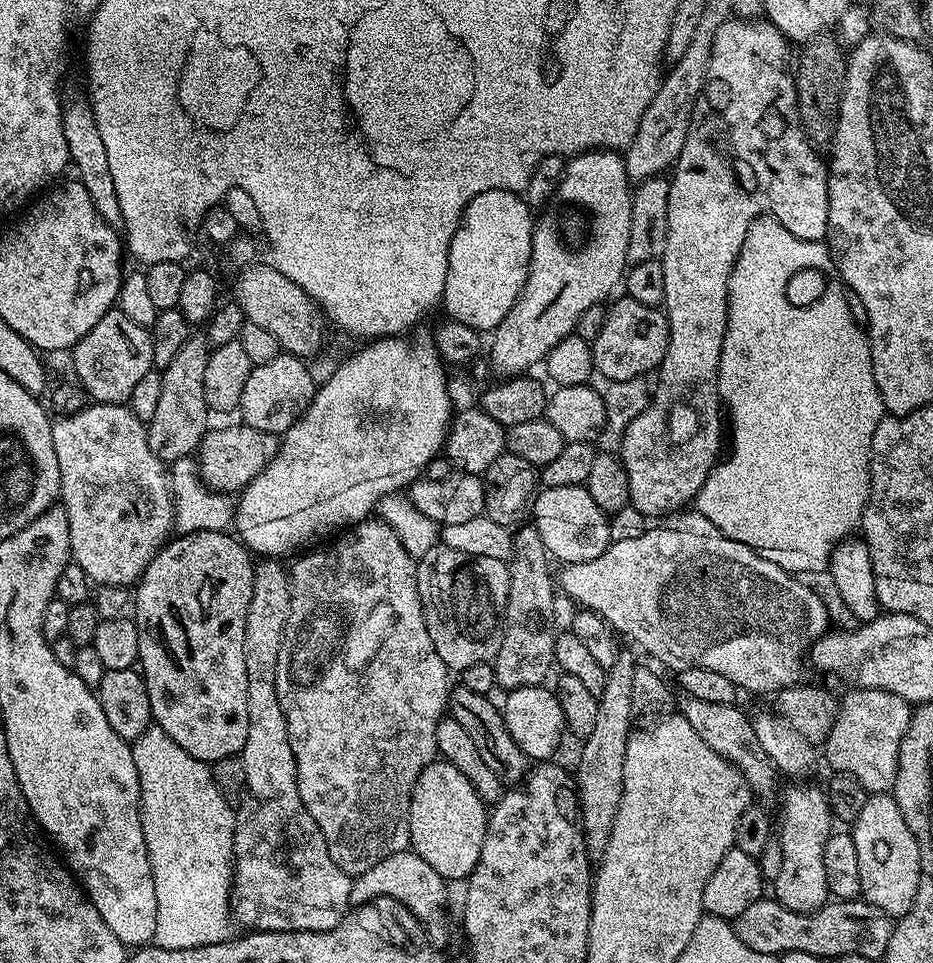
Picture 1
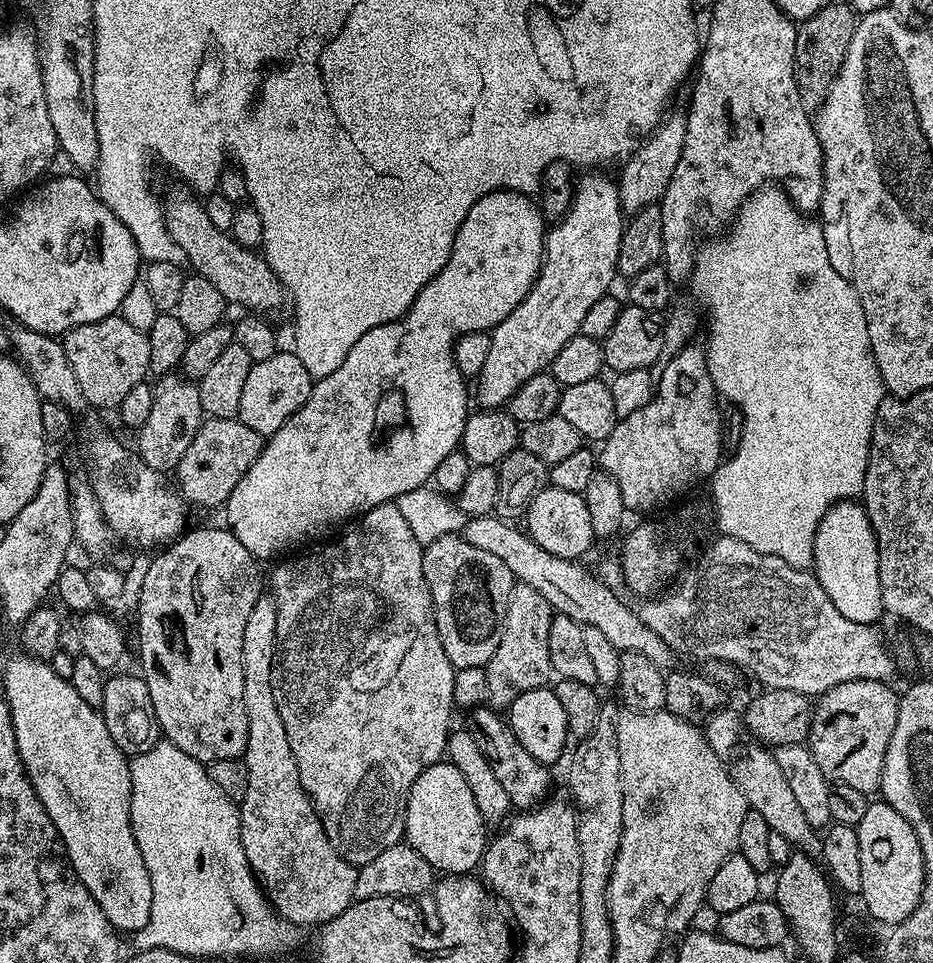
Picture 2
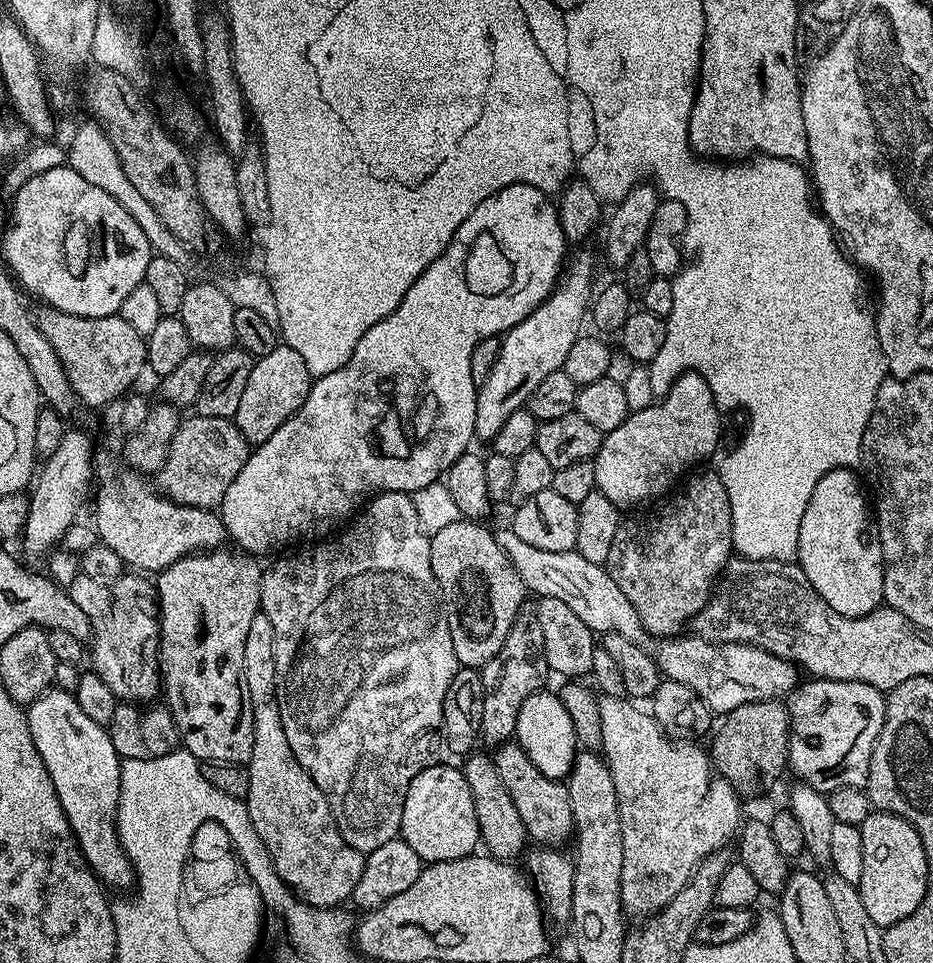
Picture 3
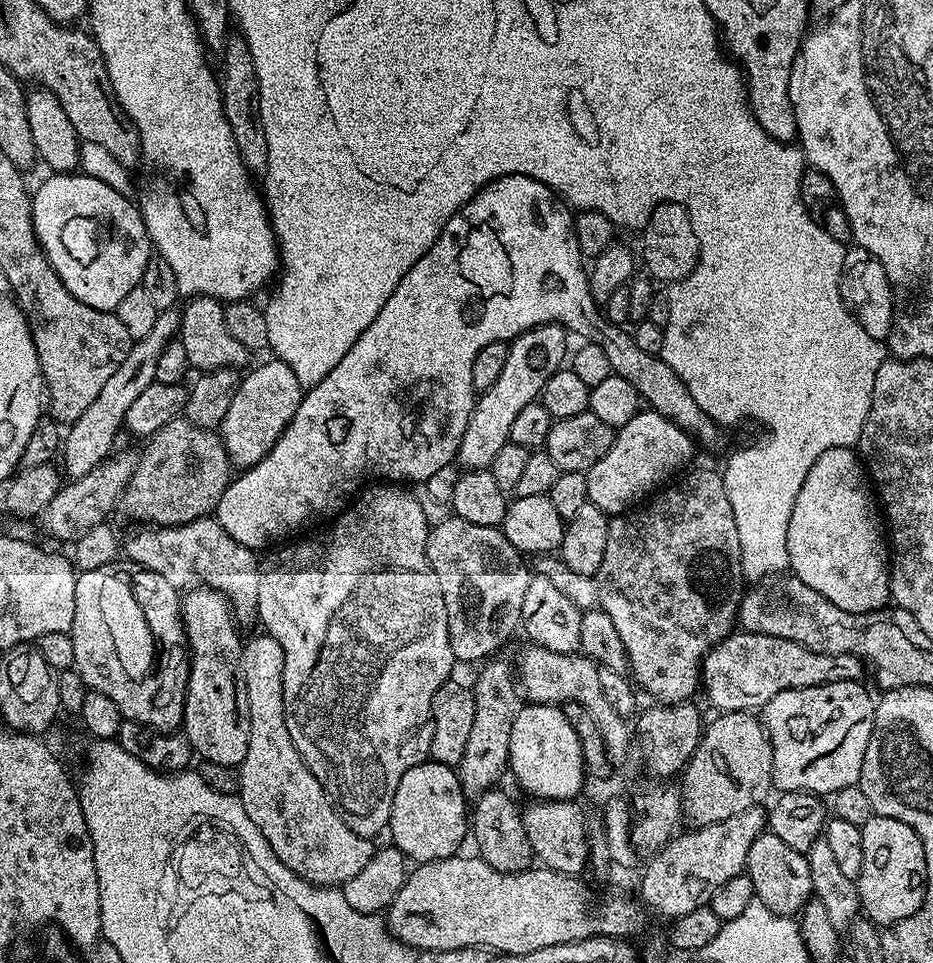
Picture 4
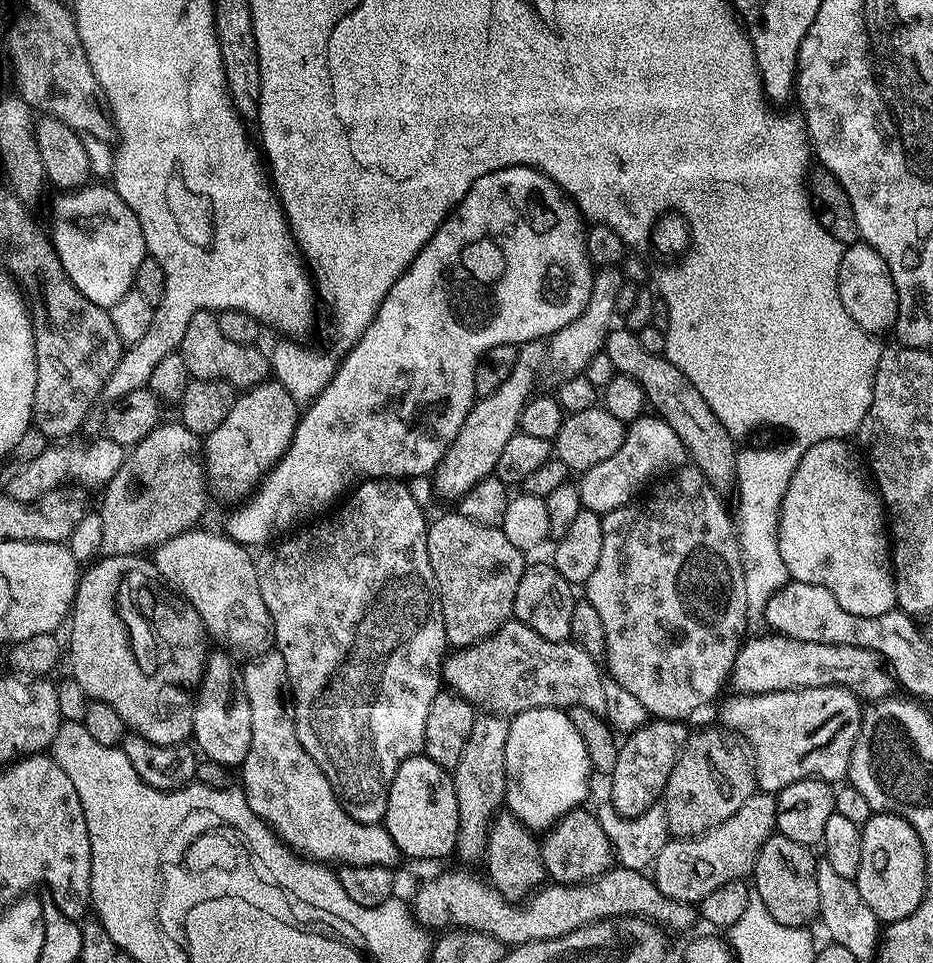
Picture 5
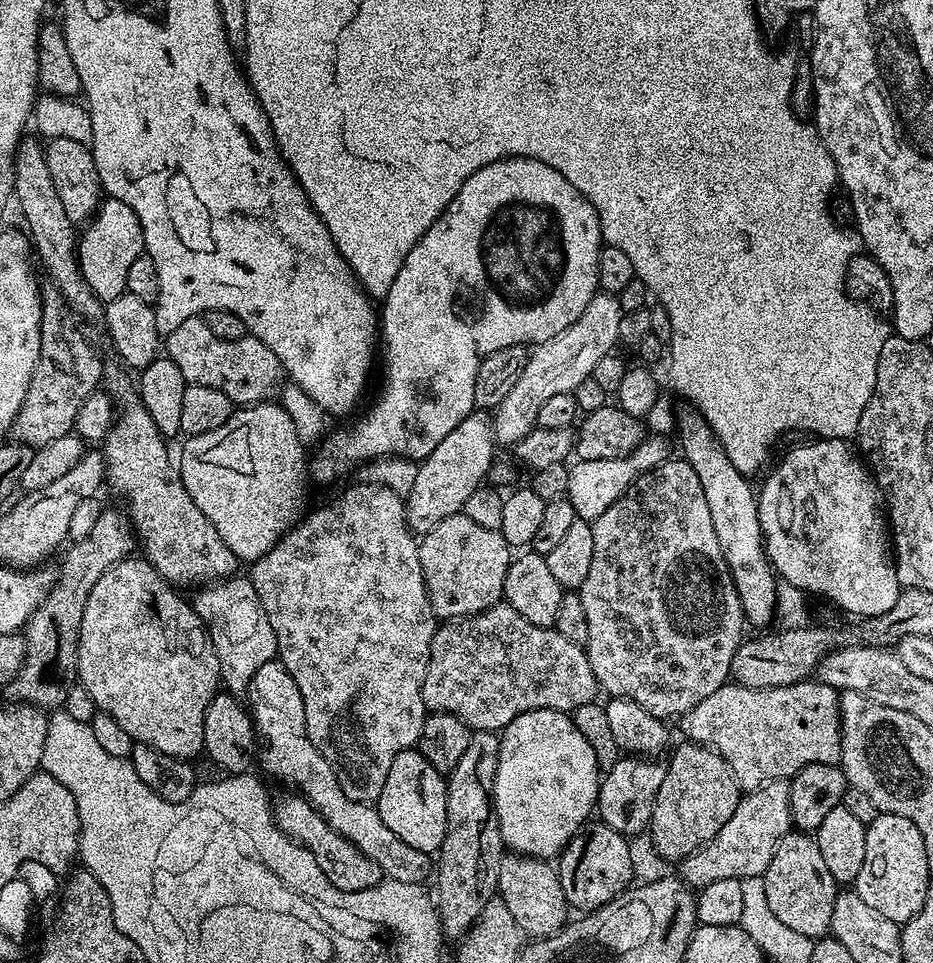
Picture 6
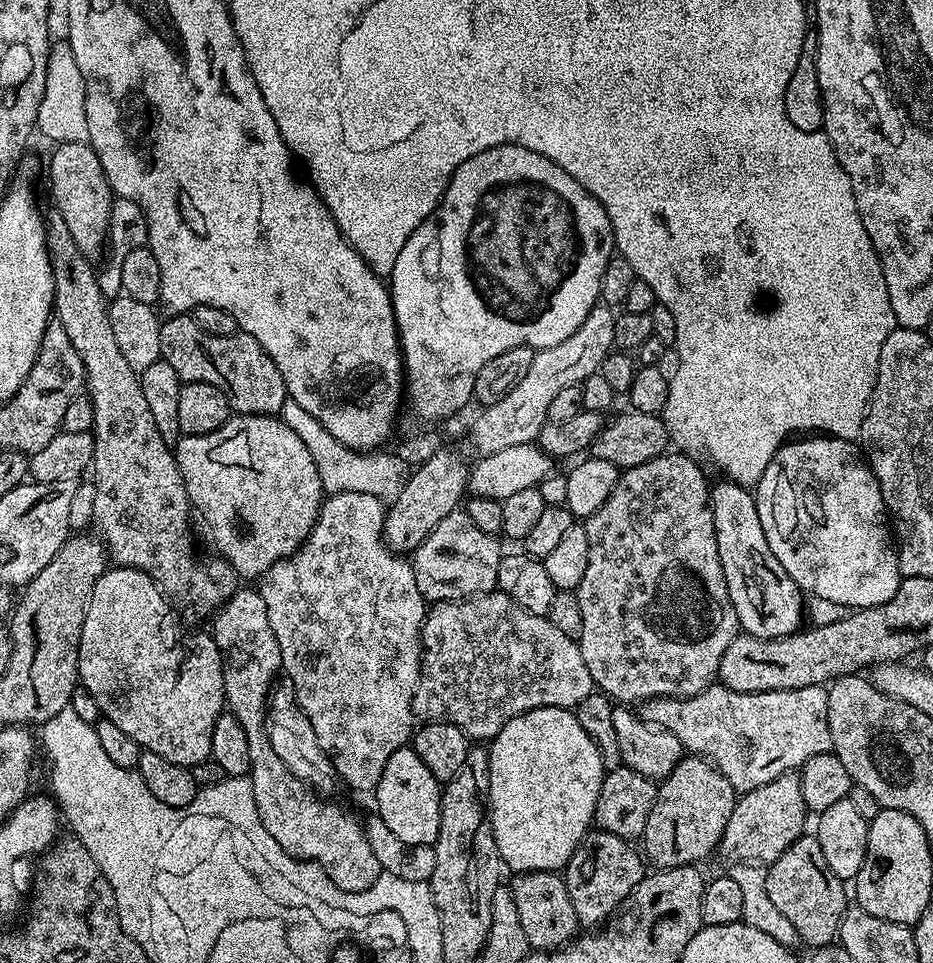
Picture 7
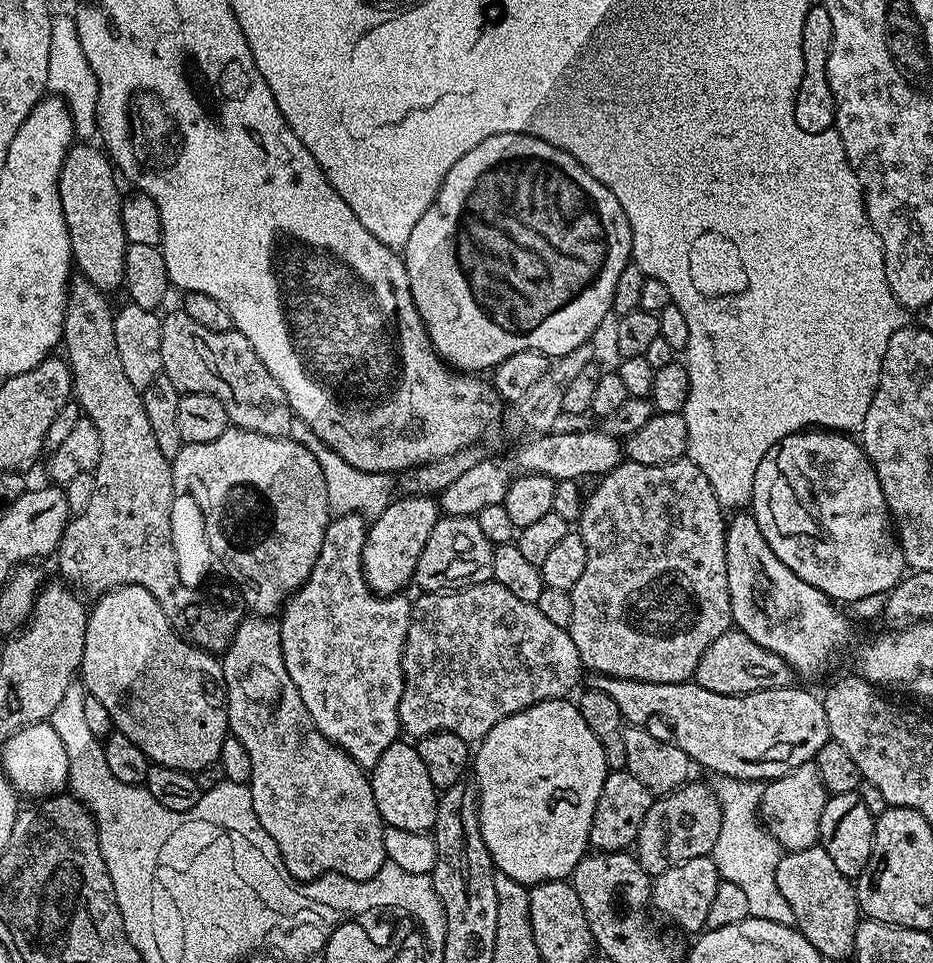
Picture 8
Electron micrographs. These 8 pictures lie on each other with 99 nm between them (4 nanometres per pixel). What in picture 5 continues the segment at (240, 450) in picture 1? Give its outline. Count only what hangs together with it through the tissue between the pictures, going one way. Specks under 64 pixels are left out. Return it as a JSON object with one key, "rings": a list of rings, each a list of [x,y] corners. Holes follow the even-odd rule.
{"rings":[[[179,422],[156,425],[146,438],[131,445],[124,464],[107,485],[102,489],[104,497],[100,500],[98,511],[102,518],[102,544],[99,551],[104,556],[134,556],[155,550],[160,544],[165,544],[178,534],[195,529],[208,504],[206,488],[206,469],[202,455],[201,437],[195,436],[186,426]]]}

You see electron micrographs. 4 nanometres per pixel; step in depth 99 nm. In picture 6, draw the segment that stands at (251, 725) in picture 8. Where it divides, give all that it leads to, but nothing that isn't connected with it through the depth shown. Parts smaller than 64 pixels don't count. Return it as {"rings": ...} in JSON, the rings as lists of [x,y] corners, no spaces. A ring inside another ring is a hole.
{"rings":[[[237,574],[209,583],[197,591],[200,593],[194,599],[196,613],[204,621],[218,654],[220,683],[237,698],[247,693],[254,674],[258,674],[258,666],[266,666],[266,662],[278,656],[274,626],[270,626],[270,618],[266,618],[251,579],[244,577],[243,580],[242,576]],[[291,795],[282,797],[280,801],[278,799],[275,801],[276,827],[283,830],[291,840],[296,841],[306,850],[310,850],[310,854],[314,854],[318,866],[322,866],[322,874],[326,874],[326,878],[330,878],[330,882],[334,882],[334,886],[338,886],[338,890],[346,890],[347,892],[366,890],[382,879],[379,866],[370,858],[366,858],[366,854],[362,854],[362,850],[358,850],[358,846],[354,846],[346,837],[333,830],[312,809],[311,804],[303,796]]]}

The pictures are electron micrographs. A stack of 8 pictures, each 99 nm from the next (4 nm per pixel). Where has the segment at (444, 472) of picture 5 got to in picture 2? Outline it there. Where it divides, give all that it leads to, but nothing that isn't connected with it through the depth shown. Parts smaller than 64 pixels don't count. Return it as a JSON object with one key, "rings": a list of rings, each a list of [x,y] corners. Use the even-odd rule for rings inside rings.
{"rings":[[[608,176],[579,177],[572,193],[572,205],[563,218],[555,221],[547,229],[544,238],[544,260],[540,264],[540,273],[532,283],[532,289],[526,298],[508,317],[491,329],[490,354],[486,357],[486,366],[482,366],[474,396],[480,399],[479,407],[484,410],[500,410],[507,405],[510,397],[516,393],[518,386],[526,382],[526,378],[534,378],[534,374],[545,371],[552,360],[570,342],[570,338],[578,335],[582,326],[582,318],[586,318],[590,306],[598,302],[598,298],[609,295],[612,279],[617,279],[616,263],[618,250],[622,242],[622,234],[626,223],[626,213],[620,206],[620,190],[615,179]]]}

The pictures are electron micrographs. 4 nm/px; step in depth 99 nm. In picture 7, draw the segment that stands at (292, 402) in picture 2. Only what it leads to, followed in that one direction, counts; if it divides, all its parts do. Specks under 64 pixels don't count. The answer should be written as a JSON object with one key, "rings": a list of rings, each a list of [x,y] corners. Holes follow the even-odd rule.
{"rings":[[[233,415],[218,430],[205,436],[181,435],[174,446],[174,455],[189,502],[198,516],[212,527],[212,540],[220,551],[217,553],[228,560],[242,578],[263,577],[279,560],[295,556],[316,527],[320,505],[326,499],[318,478],[318,466],[314,466],[314,458],[310,458],[310,450],[306,450],[302,438],[298,438],[279,415]]]}

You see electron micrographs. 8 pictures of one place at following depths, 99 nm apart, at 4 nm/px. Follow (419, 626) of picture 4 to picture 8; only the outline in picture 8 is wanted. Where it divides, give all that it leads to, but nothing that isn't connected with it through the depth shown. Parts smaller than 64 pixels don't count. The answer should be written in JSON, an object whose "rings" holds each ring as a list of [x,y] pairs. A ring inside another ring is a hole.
{"rings":[[[336,516],[329,519],[328,529],[324,535],[322,542],[322,550],[318,562],[314,562],[314,570],[310,570],[310,578],[306,578],[306,582],[298,591],[292,593],[288,597],[282,611],[278,616],[280,626],[280,641],[282,642],[282,654],[286,662],[286,670],[290,674],[290,678],[294,682],[294,686],[298,686],[298,694],[302,694],[302,702],[306,706],[308,716],[312,720],[312,727],[320,731],[323,736],[335,744],[346,754],[350,754],[350,758],[354,758],[354,762],[358,762],[361,768],[370,770],[378,762],[378,758],[382,758],[384,751],[397,743],[398,737],[401,735],[400,715],[398,714],[398,702],[402,702],[402,690],[404,689],[404,675],[402,674],[402,654],[406,646],[406,638],[408,631],[412,625],[412,605],[411,599],[407,600],[407,595],[397,594],[395,596],[378,596],[373,592],[372,587],[366,582],[364,571],[362,570],[362,548],[368,537],[368,528],[366,520],[363,516]]]}

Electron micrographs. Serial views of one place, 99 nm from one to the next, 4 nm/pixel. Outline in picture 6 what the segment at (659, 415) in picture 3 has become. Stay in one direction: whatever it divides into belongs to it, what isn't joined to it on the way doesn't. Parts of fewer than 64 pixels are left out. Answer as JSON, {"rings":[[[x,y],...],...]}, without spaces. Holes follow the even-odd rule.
{"rings":[[[648,434],[626,458],[610,458],[598,462],[577,459],[576,465],[573,463],[568,469],[568,491],[566,493],[566,498],[570,506],[574,506],[577,517],[591,522],[597,520],[606,510],[610,510],[610,506],[614,506],[614,502],[622,498],[624,491],[643,472],[654,470],[659,464],[665,464],[670,459],[667,442],[668,440],[663,435]]]}

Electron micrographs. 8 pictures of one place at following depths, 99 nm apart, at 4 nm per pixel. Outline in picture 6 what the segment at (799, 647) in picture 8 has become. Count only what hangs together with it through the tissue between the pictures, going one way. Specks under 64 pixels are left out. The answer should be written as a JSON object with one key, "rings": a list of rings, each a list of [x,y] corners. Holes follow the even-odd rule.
{"rings":[[[689,410],[690,412],[680,412],[678,416],[678,423],[675,425],[675,435],[680,435],[680,448],[682,451],[683,459],[687,460],[690,466],[694,466],[694,474],[698,474],[698,482],[702,482],[702,494],[706,494],[706,502],[710,506],[710,518],[714,522],[714,534],[718,537],[718,546],[722,546],[722,558],[726,558],[726,562],[728,563],[728,569],[730,570],[730,574],[732,575],[732,581],[734,582],[734,586],[738,592],[738,598],[742,602],[742,610],[744,611],[745,621],[749,625],[752,624],[756,627],[756,630],[764,630],[764,628],[769,623],[770,625],[773,623],[775,614],[776,614],[776,590],[778,587],[778,576],[774,571],[771,560],[768,559],[768,554],[764,546],[764,534],[760,531],[760,506],[758,503],[757,493],[752,492],[752,488],[748,485],[750,482],[749,477],[740,473],[734,465],[731,464],[730,458],[727,457],[726,450],[723,449],[722,445],[719,442],[719,438],[715,436],[714,430],[709,426],[706,418],[698,412],[697,410]]]}

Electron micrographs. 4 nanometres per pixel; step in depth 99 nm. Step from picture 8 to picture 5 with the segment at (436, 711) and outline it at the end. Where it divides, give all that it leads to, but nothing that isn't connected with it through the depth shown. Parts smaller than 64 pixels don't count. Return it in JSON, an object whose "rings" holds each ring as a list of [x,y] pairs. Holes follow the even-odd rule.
{"rings":[[[510,619],[496,632],[475,644],[467,644],[449,651],[444,658],[442,680],[456,695],[468,701],[473,708],[484,714],[511,718],[520,712],[535,708],[563,708],[586,706],[586,710],[594,710],[603,714],[606,710],[606,690],[604,689],[605,673],[598,665],[597,657],[586,654],[568,640],[550,642],[542,638],[530,626],[521,620]]]}

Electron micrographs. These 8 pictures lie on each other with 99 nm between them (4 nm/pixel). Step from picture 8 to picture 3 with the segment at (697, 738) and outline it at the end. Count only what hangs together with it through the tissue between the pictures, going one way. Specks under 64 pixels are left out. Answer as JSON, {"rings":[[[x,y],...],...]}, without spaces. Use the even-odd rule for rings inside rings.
{"rings":[[[808,678],[787,697],[786,707],[790,721],[788,733],[788,768],[801,784],[808,784],[822,793],[833,792],[842,786],[864,788],[870,774],[870,754],[886,718],[886,696],[879,688],[866,682],[849,680],[822,680]]]}

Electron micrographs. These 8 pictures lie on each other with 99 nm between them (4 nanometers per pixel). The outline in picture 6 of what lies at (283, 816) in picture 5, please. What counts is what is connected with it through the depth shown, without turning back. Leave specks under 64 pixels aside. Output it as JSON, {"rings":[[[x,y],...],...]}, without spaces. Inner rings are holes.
{"rings":[[[279,659],[266,662],[266,666],[258,666],[258,674],[250,682],[246,693],[250,705],[250,715],[256,725],[259,740],[258,760],[272,776],[281,776],[288,784],[293,784],[295,791],[311,804],[326,823],[338,834],[342,834],[366,858],[370,858],[381,873],[389,880],[424,884],[433,875],[434,860],[429,853],[414,850],[407,842],[402,842],[386,822],[376,812],[372,804],[360,804],[357,800],[346,798],[330,762],[310,742],[304,727],[306,726],[306,710],[302,706],[302,694],[298,690],[298,682],[290,678],[286,666]]]}

